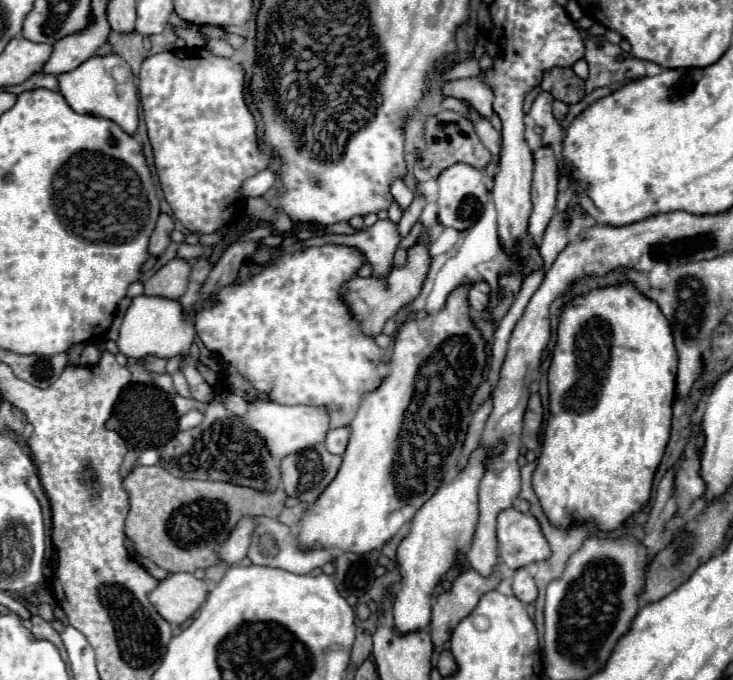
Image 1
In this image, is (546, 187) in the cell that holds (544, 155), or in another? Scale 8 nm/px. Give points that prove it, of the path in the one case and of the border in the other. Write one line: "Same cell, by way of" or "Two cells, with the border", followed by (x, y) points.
Same cell, by way of (548, 173)

